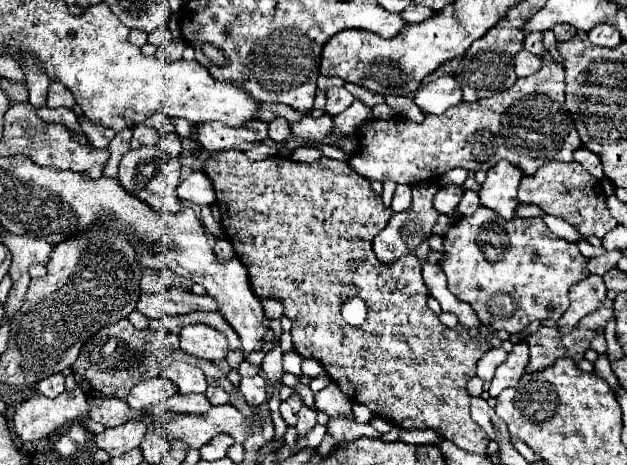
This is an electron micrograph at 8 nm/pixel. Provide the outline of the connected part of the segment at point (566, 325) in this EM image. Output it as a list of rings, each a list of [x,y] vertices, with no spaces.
[[[591,274],[585,280],[581,280],[575,286],[571,286],[571,290],[569,290],[571,306],[567,308],[567,312],[557,322],[559,330],[563,334],[567,334],[571,328],[577,326],[577,322],[583,316],[595,312],[605,298],[607,298],[607,288],[605,288],[605,282],[603,282],[601,276],[593,276]]]

